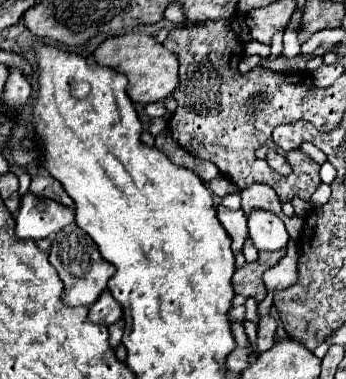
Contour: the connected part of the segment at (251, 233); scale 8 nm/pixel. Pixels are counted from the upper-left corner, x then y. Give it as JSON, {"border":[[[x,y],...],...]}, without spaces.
{"border":[[[252,211],[248,215],[248,237],[262,251],[278,251],[288,243],[288,231],[282,219],[270,211]]]}

